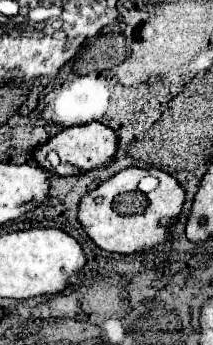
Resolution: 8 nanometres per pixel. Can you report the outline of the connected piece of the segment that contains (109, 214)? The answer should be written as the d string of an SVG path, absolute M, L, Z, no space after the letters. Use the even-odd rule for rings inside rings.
M131 166L117 172L107 182L99 184L95 190L87 192L79 200L77 220L97 248L107 252L133 254L135 250L151 248L169 238L169 226L175 222L177 214L181 212L183 198L185 198L185 190L177 184L173 176L157 168L143 170ZM145 176L157 178L157 186L149 192L139 188L139 182Z

